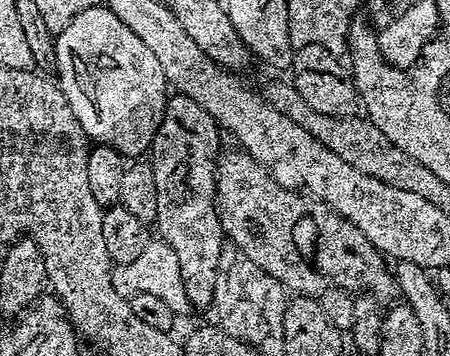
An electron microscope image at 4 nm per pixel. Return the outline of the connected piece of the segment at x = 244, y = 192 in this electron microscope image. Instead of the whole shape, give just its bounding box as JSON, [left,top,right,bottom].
[216,152,398,304]

